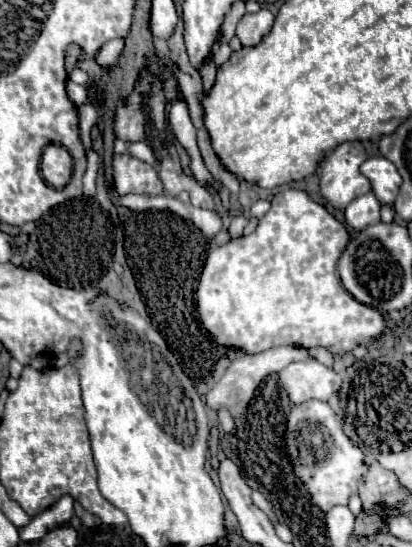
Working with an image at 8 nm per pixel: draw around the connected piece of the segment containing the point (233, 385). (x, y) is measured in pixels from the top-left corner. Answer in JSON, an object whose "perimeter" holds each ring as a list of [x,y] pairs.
{"perimeter":[[[281,346],[281,348],[271,348],[267,352],[261,352],[261,354],[235,358],[235,360],[231,360],[231,364],[225,370],[223,378],[209,390],[209,394],[207,394],[207,406],[211,410],[227,408],[233,414],[233,418],[237,418],[239,414],[243,414],[243,410],[247,408],[247,404],[251,402],[253,392],[257,390],[257,386],[259,386],[259,382],[263,378],[267,378],[273,372],[281,372],[291,362],[299,362],[299,360],[307,360],[307,358],[309,358],[309,350],[305,350],[301,346]]]}

